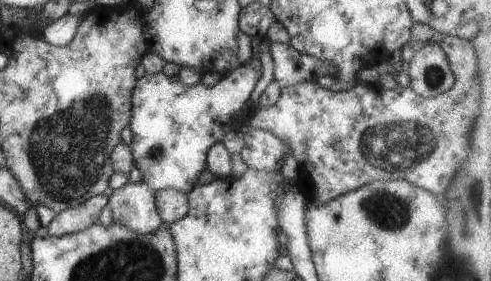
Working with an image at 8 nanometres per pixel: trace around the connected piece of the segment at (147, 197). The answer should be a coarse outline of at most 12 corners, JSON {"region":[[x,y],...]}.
{"region":[[145,183],[113,190],[113,221],[133,233],[155,233],[162,223],[154,191]]}

